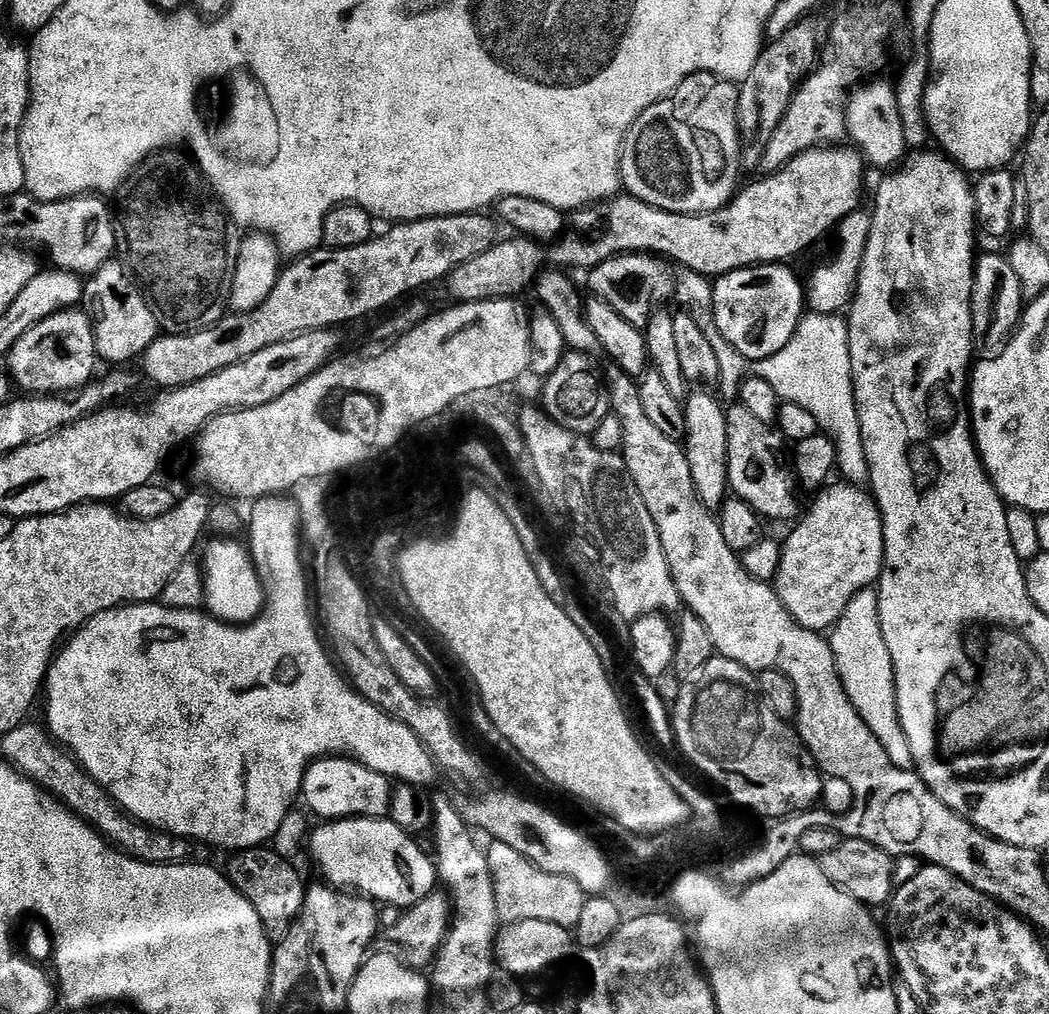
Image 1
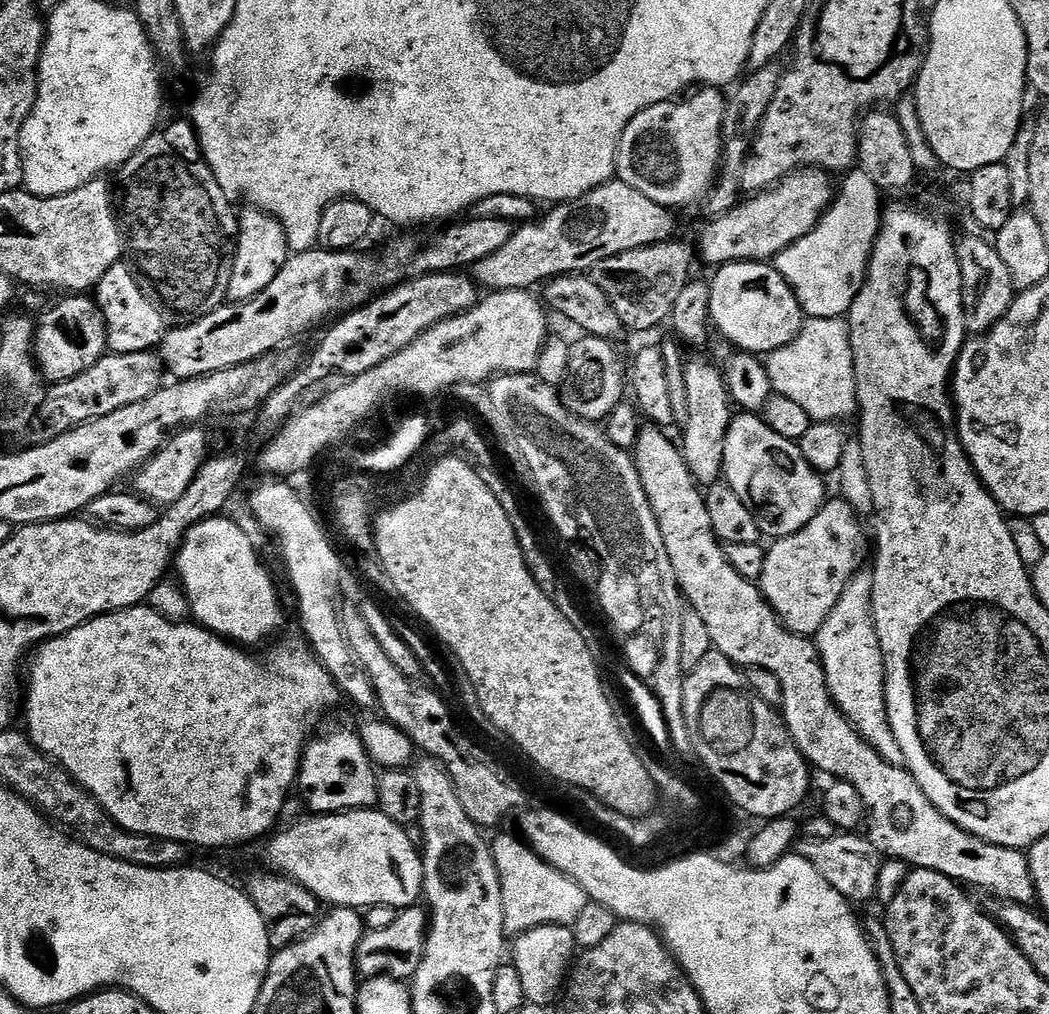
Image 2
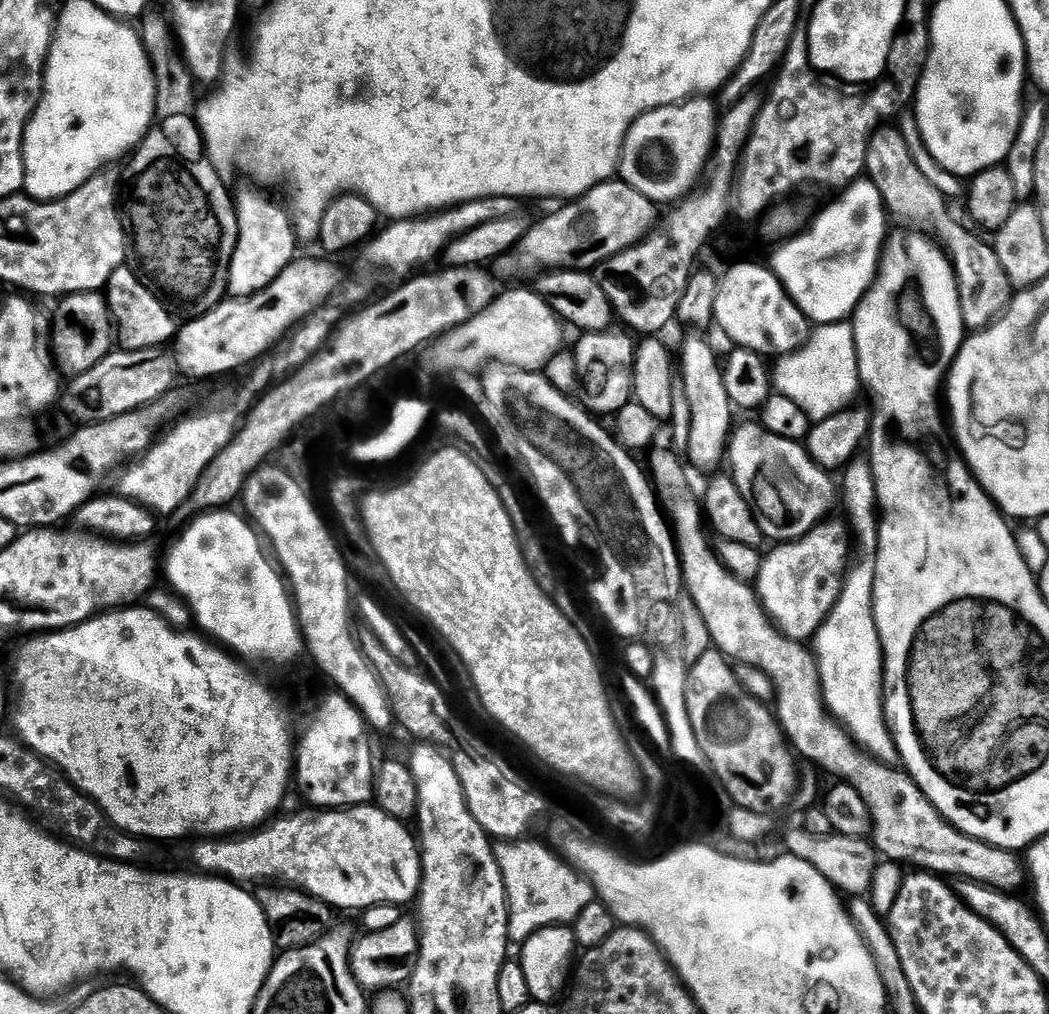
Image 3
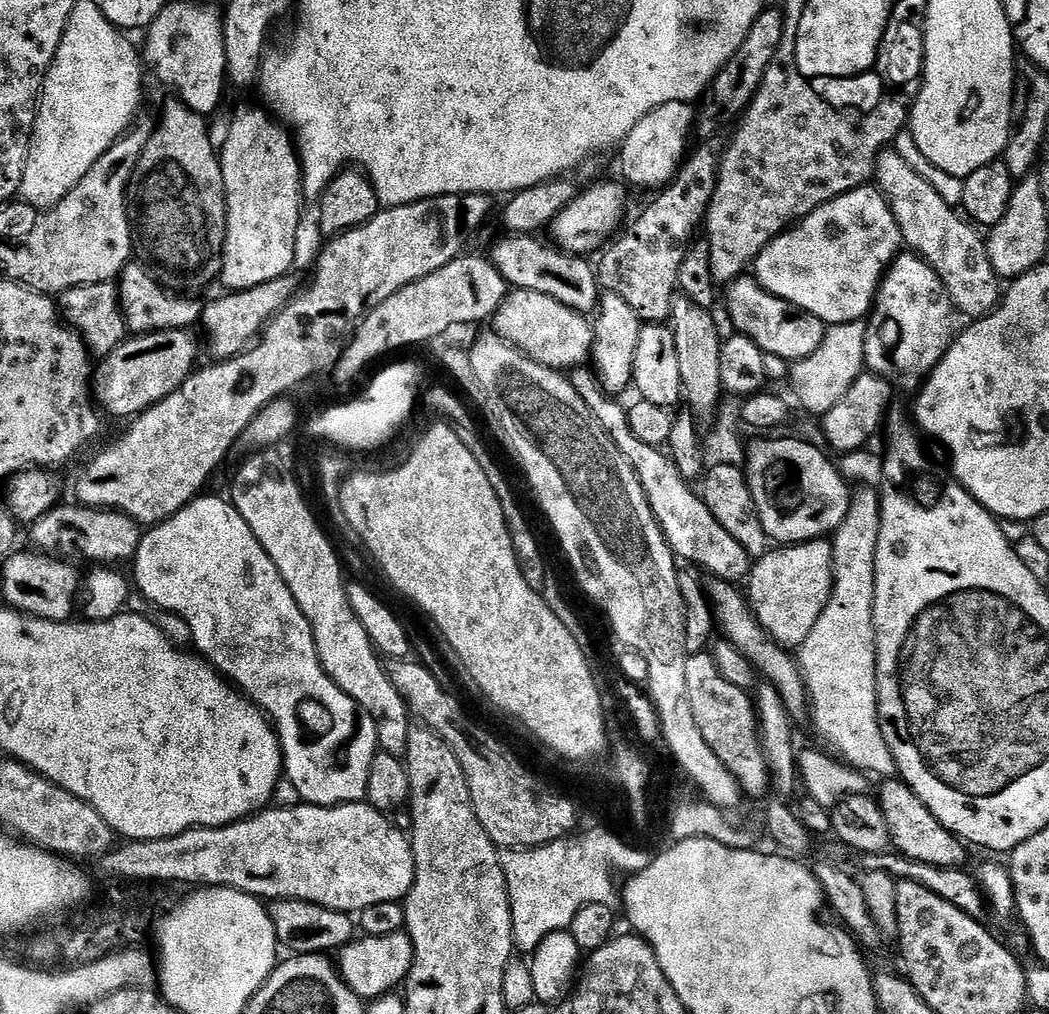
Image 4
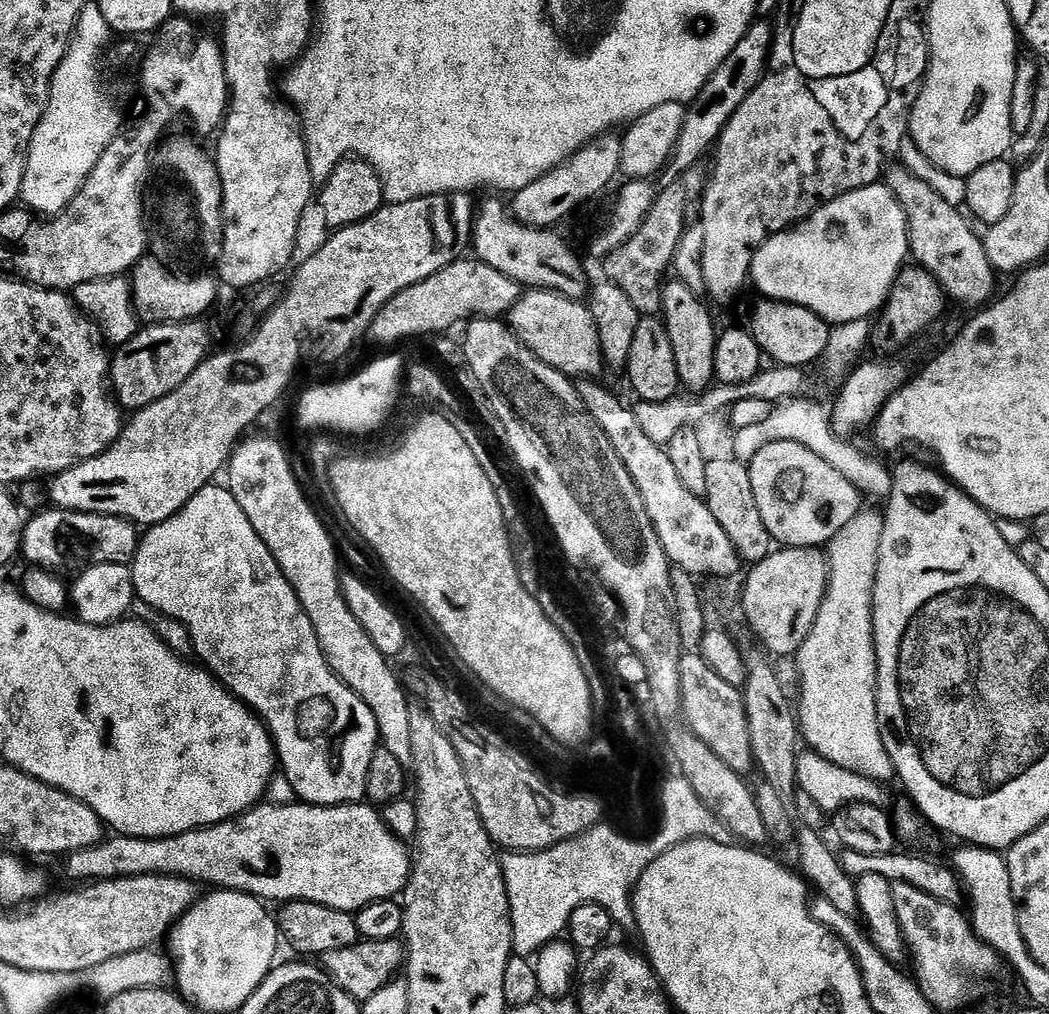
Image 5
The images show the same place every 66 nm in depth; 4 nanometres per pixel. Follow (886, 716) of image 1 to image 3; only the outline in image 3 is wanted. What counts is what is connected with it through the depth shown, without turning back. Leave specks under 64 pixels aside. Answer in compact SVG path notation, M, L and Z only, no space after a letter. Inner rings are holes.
M873 557L860 559L847 569L835 606L812 640L812 652L819 670L822 703L829 715L854 742L881 764L897 765L899 752L887 727L882 694L882 646L873 618Z

